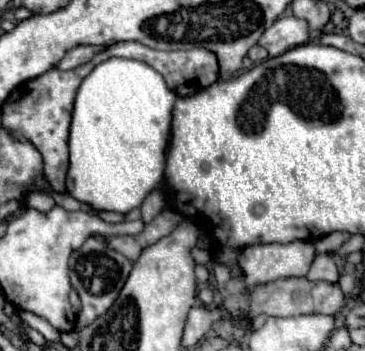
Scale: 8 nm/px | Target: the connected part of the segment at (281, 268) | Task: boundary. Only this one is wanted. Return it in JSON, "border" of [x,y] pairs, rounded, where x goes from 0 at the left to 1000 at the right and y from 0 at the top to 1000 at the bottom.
{"border":[[[808,684],[808,689],[792,689],[792,695],[704,695],[704,701],[677,701],[660,712],[655,724],[655,769],[666,775],[660,781],[660,803],[688,821],[688,815],[704,815],[704,809],[732,809],[742,798],[759,798],[759,792],[803,792],[803,786],[836,786],[852,746],[863,735],[863,701],[852,689],[830,689],[830,684]]]}

